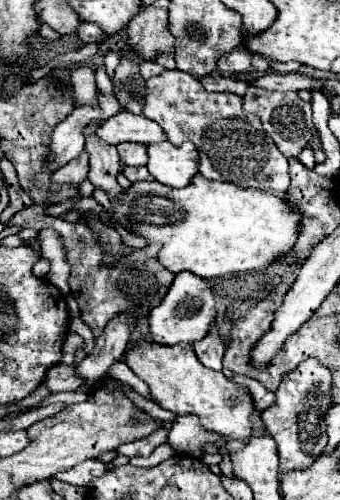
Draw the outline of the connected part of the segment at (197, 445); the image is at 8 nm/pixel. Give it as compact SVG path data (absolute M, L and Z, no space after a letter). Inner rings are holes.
M183 414L183 416L175 418L175 422L171 424L171 430L169 430L169 436L167 436L167 444L177 454L185 454L185 456L193 456L193 458L203 456L203 446L205 444L215 444L223 454L223 460L219 464L221 472L225 476L233 476L229 452L225 452L227 438L203 428L199 418L191 418L191 414Z

